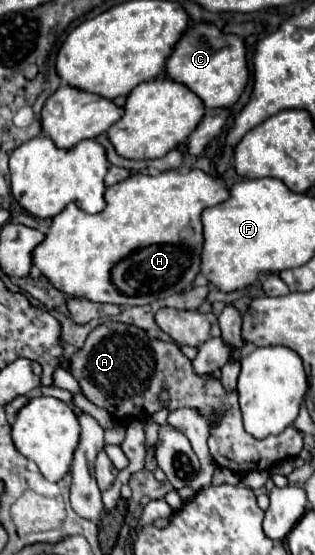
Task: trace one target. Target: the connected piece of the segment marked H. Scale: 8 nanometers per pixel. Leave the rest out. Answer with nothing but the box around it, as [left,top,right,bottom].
[32,171,228,307]

